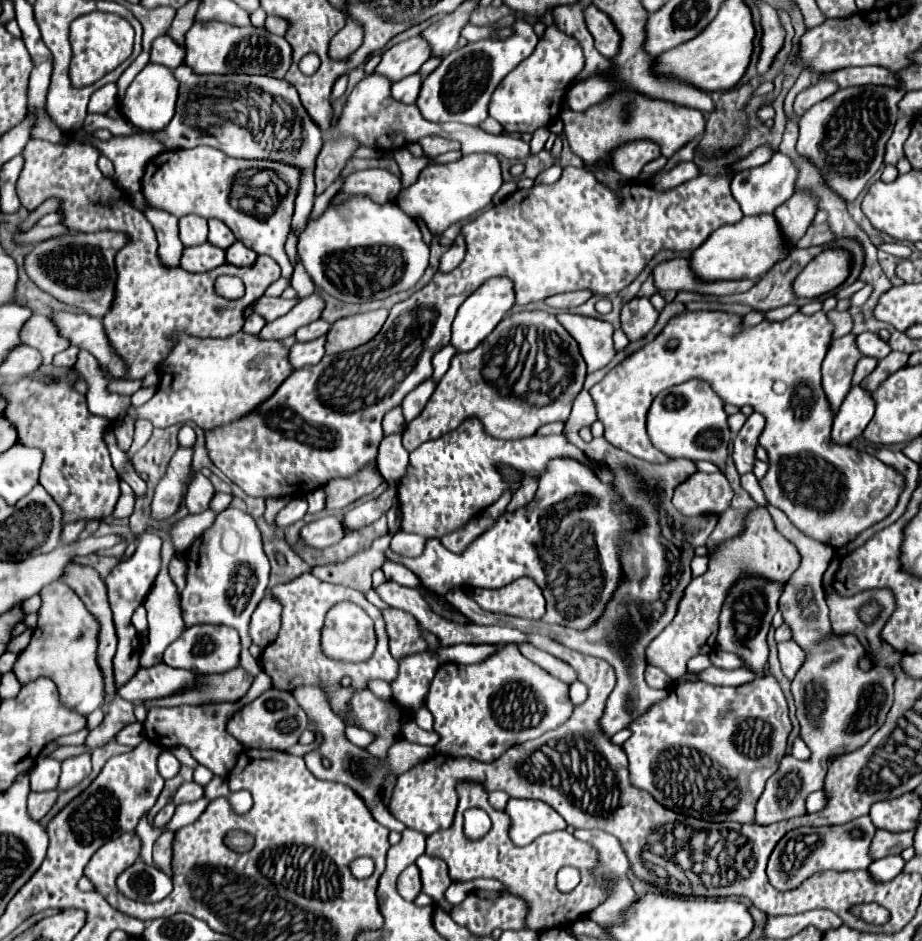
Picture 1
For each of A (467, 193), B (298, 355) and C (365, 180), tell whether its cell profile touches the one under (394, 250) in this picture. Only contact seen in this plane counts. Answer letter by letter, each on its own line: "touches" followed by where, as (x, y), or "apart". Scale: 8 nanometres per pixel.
A: touches (404, 211)
B: apart
C: touches (365, 195)

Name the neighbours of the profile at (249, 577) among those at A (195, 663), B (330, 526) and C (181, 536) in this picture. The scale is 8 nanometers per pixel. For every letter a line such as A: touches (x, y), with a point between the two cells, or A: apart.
A: touches (223, 625)
B: apart
C: touches (202, 532)

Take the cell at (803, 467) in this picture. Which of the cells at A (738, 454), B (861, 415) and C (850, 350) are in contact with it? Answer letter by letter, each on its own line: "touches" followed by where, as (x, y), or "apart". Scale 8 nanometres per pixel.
A: touches (764, 425)
B: touches (831, 436)
C: touches (821, 379)

